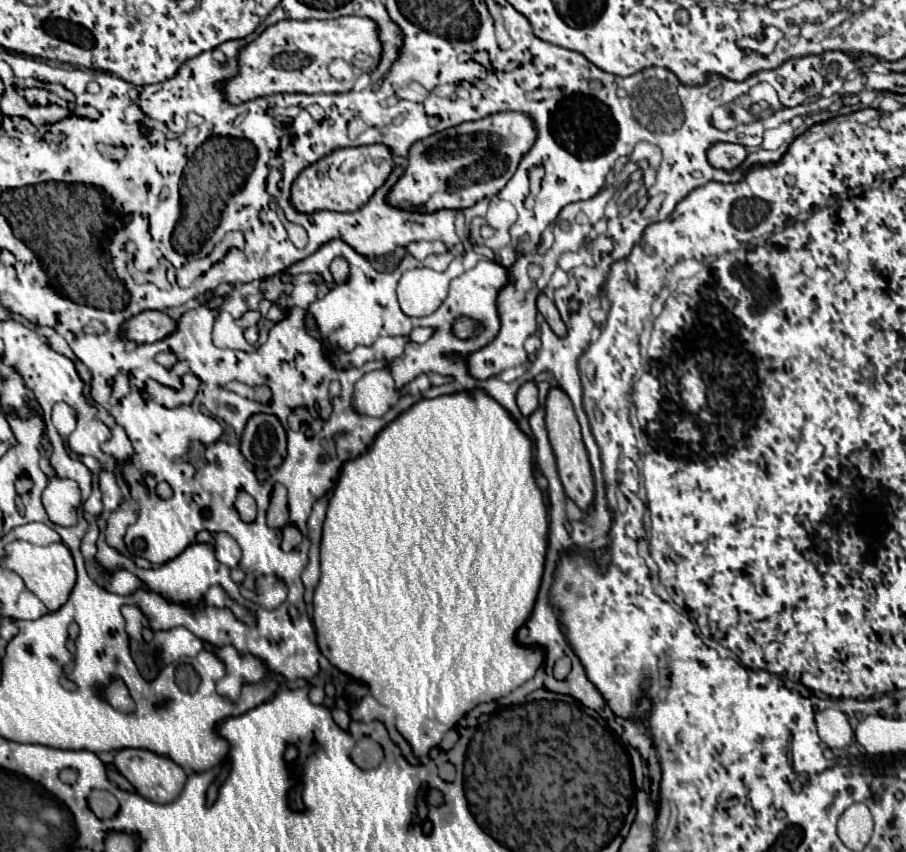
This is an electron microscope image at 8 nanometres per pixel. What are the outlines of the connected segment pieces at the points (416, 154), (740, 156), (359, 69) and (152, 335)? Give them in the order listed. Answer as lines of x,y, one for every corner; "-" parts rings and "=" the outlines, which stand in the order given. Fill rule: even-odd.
503,111
479,121
461,123
457,127
435,133
409,151
405,173
389,193
393,205
409,205
415,211
467,209
479,199
499,193
513,177
519,161
531,149
537,137
535,119
517,111
=
715,143
707,151
707,159
715,169
731,171
737,169
747,159
747,149
739,143
=
337,17
327,21
279,21
267,27
253,43
249,43
239,55
239,75
223,85
231,103
243,103
249,99
277,95
277,93
347,93
353,89
355,79
361,73
375,71
383,45
379,41
379,25
369,17
-
333,59
345,59
353,67
351,81
335,81
327,65
=
143,311
123,325
123,335
135,343
155,343
163,337
169,337
175,331
175,321
179,321
179,317
171,317
165,311

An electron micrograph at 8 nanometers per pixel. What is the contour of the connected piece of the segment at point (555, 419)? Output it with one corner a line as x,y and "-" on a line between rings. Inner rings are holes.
551,389
547,403
545,403
545,421
547,421
547,431
549,431
549,441
557,459
557,471
559,471
559,479
565,487
567,497
581,509
587,513
587,509
591,509
591,501
595,499
595,485
593,485
593,473
591,473
591,463
587,459
587,449
583,445
581,439
581,429
579,429
579,421
575,417
573,405
569,401
569,397
561,391
561,389

